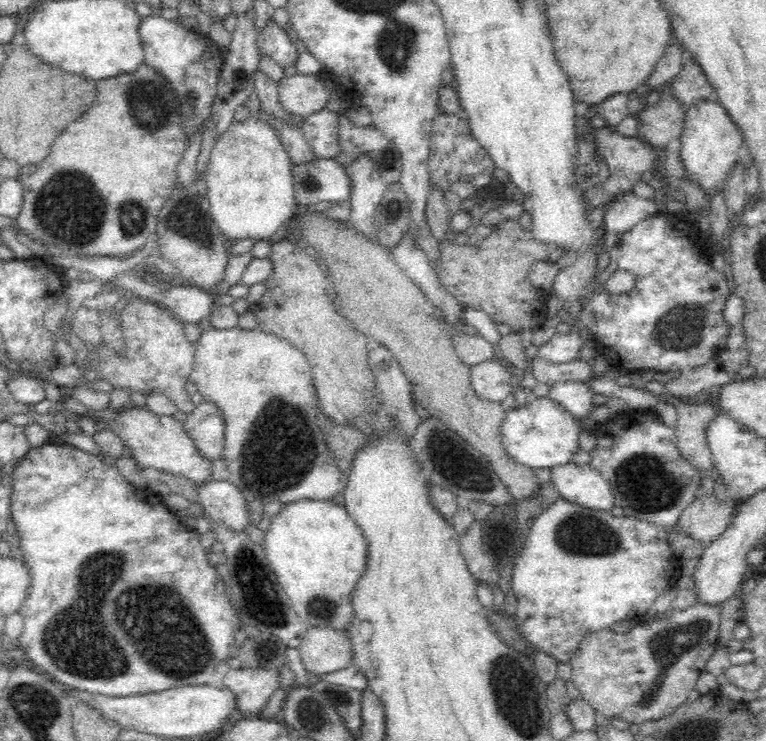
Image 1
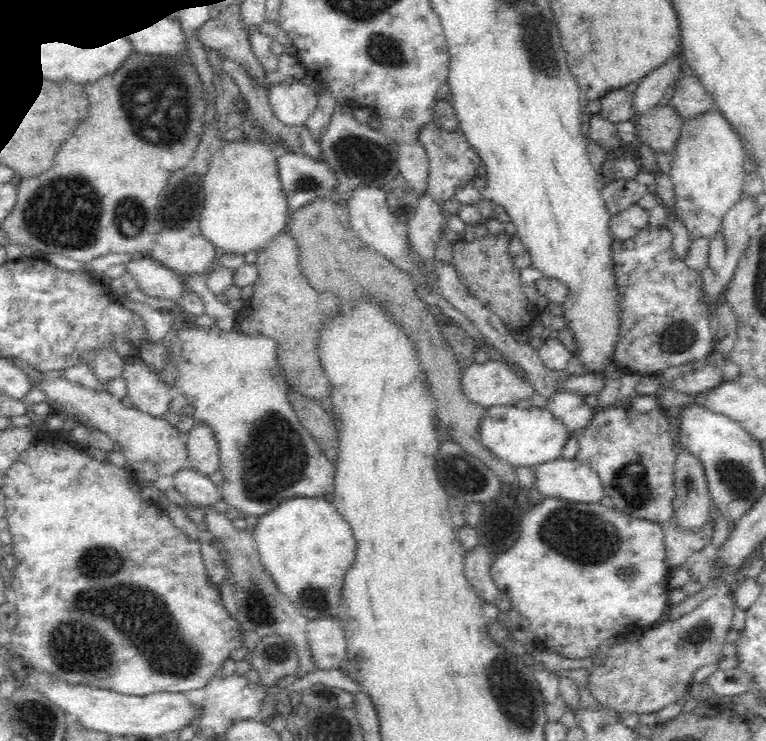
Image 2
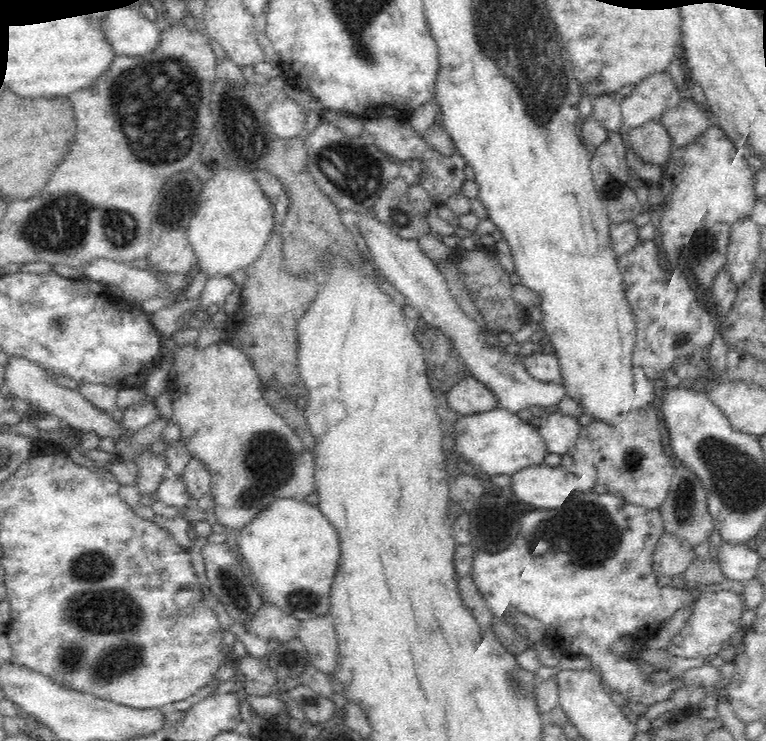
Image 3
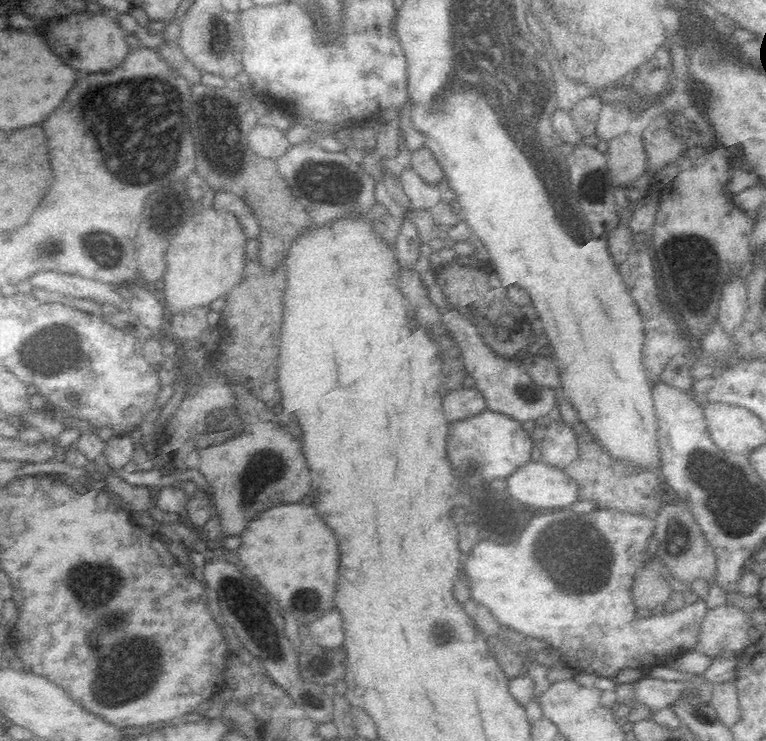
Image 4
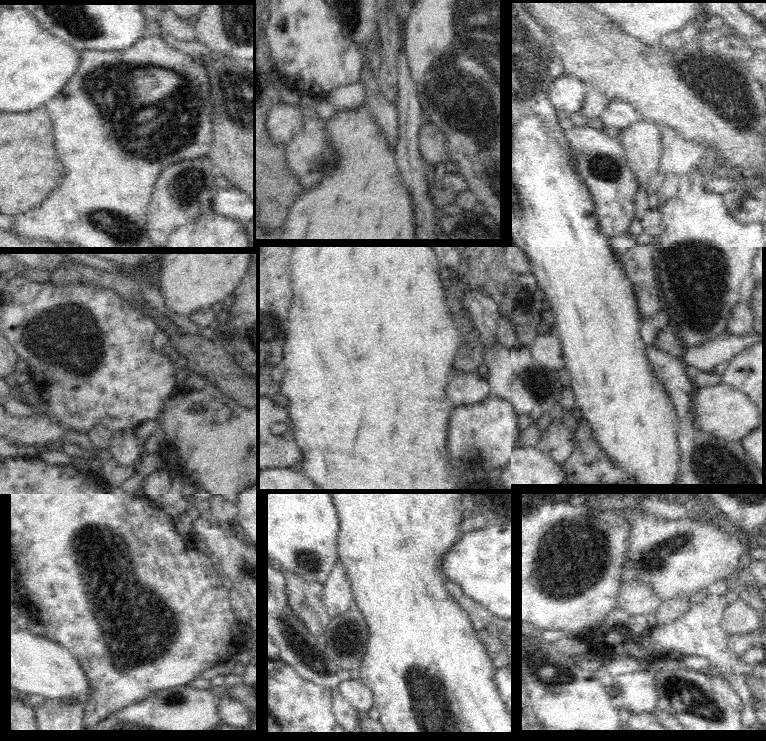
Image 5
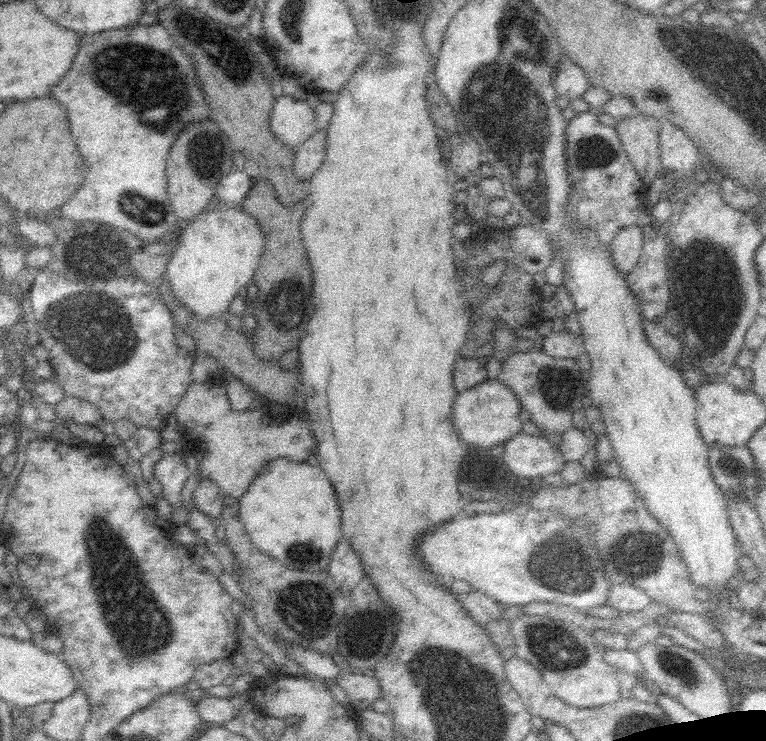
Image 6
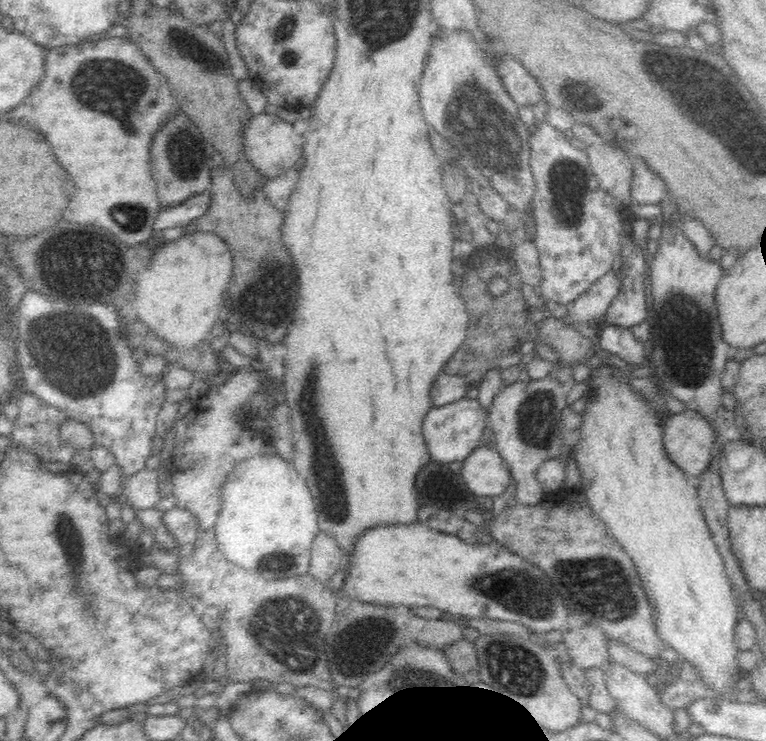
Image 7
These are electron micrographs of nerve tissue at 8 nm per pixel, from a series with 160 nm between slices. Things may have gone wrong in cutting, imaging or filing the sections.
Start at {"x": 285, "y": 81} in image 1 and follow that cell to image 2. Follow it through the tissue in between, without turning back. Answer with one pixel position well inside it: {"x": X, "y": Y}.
{"x": 294, "y": 103}

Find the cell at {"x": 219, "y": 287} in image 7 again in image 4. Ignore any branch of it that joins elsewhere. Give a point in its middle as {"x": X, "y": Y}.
{"x": 206, "y": 259}

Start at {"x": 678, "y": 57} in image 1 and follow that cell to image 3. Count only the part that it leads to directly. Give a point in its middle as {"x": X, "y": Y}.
{"x": 649, "y": 100}

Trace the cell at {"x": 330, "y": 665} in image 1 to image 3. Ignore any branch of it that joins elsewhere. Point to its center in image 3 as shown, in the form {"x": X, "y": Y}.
{"x": 319, "y": 637}

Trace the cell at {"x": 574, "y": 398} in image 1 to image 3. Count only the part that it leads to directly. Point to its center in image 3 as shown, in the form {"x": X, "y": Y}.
{"x": 560, "y": 431}

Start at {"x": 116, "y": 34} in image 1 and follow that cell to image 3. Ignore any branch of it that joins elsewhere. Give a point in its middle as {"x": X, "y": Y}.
{"x": 51, "y": 51}

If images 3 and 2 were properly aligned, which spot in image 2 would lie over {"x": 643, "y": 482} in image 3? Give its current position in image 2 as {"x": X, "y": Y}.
{"x": 638, "y": 490}

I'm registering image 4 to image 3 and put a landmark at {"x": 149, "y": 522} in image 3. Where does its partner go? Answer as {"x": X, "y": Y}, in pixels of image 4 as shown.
{"x": 157, "y": 534}

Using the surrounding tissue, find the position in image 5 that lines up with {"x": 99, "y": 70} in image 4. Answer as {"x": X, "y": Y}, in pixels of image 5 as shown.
{"x": 121, "y": 51}

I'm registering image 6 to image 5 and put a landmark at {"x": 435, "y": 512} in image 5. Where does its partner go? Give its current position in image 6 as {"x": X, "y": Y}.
{"x": 444, "y": 500}

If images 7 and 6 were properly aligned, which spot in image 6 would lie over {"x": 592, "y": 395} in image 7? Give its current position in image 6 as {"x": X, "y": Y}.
{"x": 614, "y": 378}

